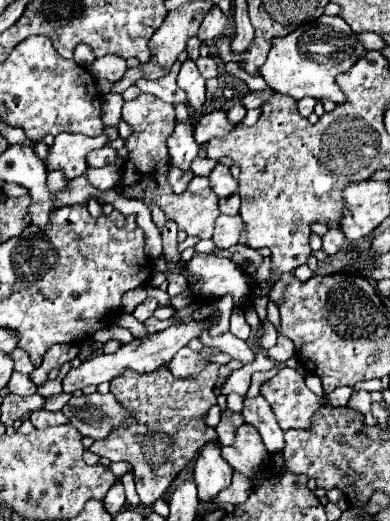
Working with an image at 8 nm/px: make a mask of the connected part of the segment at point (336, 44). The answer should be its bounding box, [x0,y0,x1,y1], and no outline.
[260,16,368,104]

